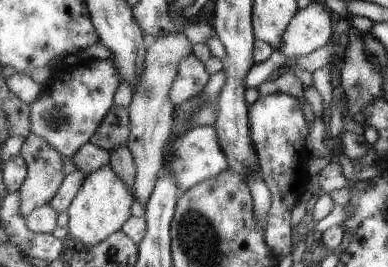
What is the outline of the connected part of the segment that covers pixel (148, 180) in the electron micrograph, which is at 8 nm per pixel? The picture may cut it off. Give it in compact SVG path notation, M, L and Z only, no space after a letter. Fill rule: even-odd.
M175 29L162 37L148 41L142 71L136 85L132 88L132 97L128 105L130 129L125 143L131 151L136 166L131 193L142 206L148 202L156 184L156 178L165 162L163 157L166 143L171 136L171 114L174 110L168 94L173 79L176 78L178 62L192 52L191 45L185 35Z

